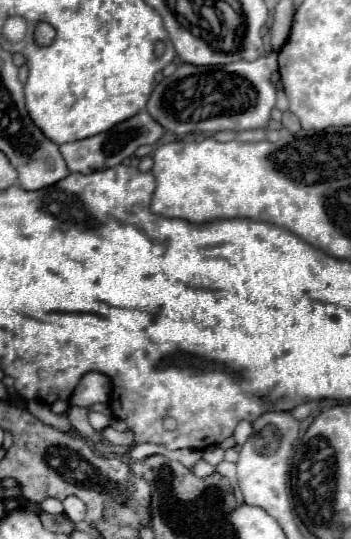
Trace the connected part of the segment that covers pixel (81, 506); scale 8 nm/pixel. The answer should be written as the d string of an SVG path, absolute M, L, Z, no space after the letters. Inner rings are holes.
M67 497L63 501L63 507L65 507L65 515L73 521L73 523L79 523L85 519L85 503L77 497Z

